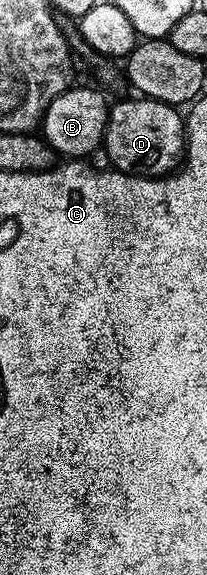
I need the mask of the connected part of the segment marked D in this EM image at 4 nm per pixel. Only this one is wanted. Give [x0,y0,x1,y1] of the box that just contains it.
[104,96,186,178]

